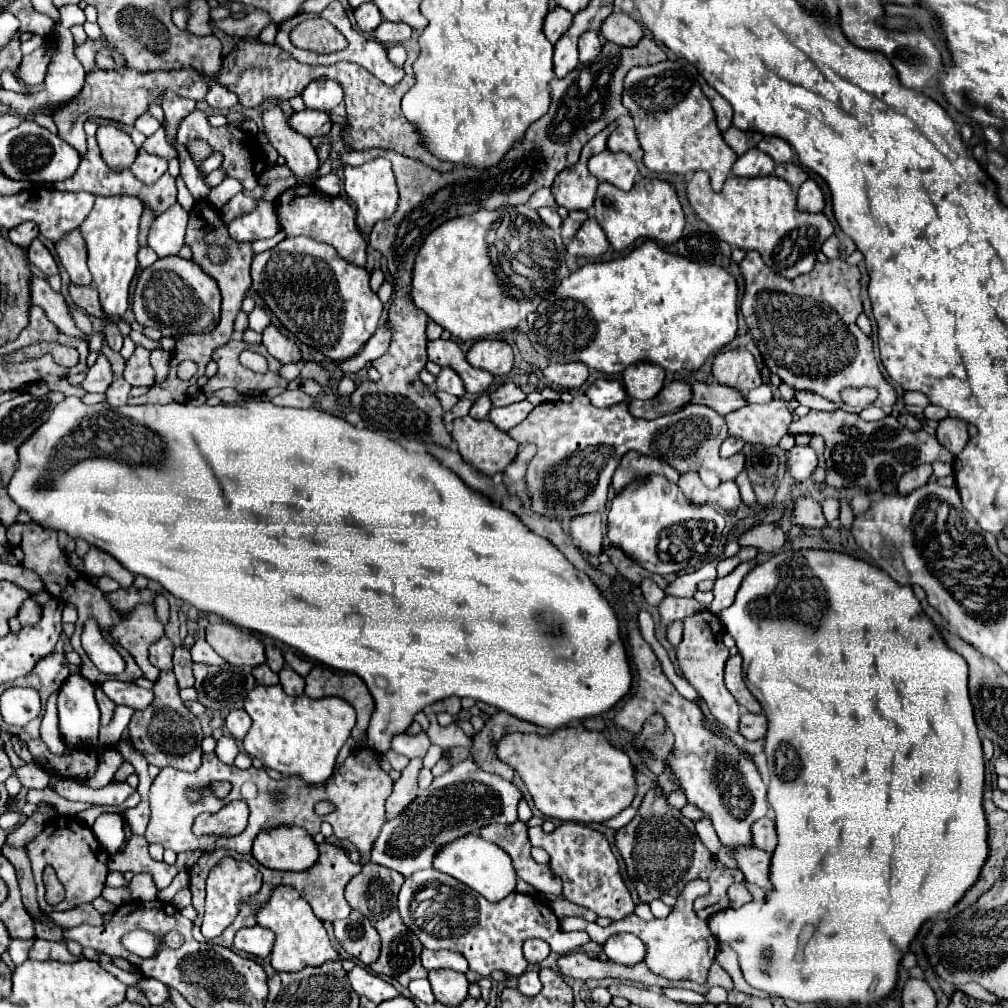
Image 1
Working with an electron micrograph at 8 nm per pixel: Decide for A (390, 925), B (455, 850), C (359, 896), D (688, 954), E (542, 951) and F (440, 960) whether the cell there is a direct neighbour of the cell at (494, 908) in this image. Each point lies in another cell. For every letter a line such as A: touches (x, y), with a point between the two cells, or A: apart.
A: touches (409, 928)
B: touches (471, 887)
C: touches (399, 892)
D: touches (574, 930)
E: touches (533, 938)
F: touches (452, 950)

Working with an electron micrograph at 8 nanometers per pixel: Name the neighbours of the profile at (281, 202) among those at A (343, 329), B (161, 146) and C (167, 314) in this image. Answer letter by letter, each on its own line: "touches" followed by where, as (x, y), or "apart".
A: touches (328, 245)
B: apart
C: apart

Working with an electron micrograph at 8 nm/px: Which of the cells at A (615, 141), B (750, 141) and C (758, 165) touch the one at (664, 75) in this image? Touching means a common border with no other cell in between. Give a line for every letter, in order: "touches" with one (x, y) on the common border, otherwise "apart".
A: touches (637, 138)
B: touches (729, 145)
C: touches (733, 165)

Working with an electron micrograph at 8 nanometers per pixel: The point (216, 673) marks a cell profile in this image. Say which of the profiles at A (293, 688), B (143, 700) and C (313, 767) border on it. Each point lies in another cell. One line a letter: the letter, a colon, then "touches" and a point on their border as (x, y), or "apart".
A: apart
B: apart
C: touches (246, 695)

